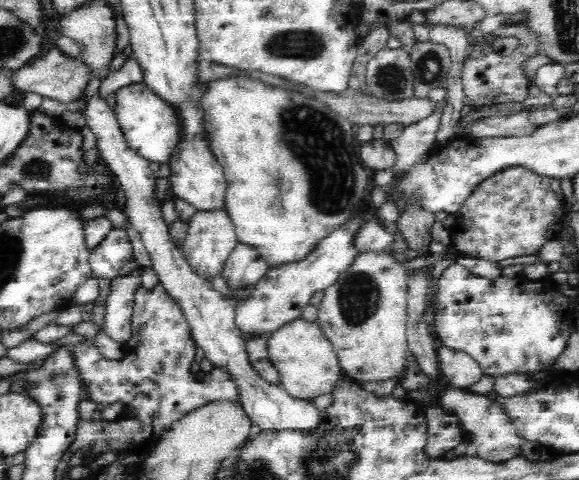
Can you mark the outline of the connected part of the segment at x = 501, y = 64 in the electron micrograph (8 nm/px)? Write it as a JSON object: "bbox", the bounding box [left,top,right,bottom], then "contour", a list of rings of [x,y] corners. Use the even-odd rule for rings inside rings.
{"bbox":[460,21,537,103],"contour":[[[517,21],[505,23],[493,33],[487,35],[479,45],[474,45],[469,51],[468,57],[462,62],[460,84],[473,102],[484,102],[486,99],[496,97],[503,103],[506,100],[519,103],[526,98],[530,82],[524,77],[520,66],[526,58],[535,56],[537,52],[535,38],[527,33],[522,24]],[[500,39],[517,39],[518,44],[513,51],[504,54],[497,51],[495,47],[496,42]]]}

